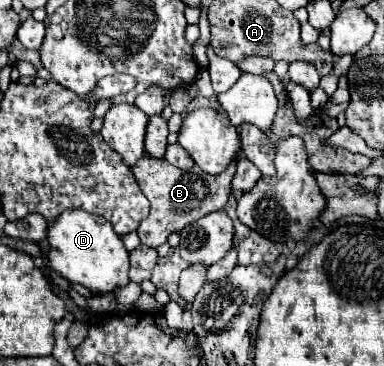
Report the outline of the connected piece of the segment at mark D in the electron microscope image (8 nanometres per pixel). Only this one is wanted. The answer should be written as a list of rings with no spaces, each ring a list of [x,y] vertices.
[[[78,209],[62,211],[62,215],[48,225],[48,247],[50,269],[70,283],[84,285],[92,293],[112,293],[114,287],[128,283],[128,251],[110,223],[100,215],[90,215]]]

